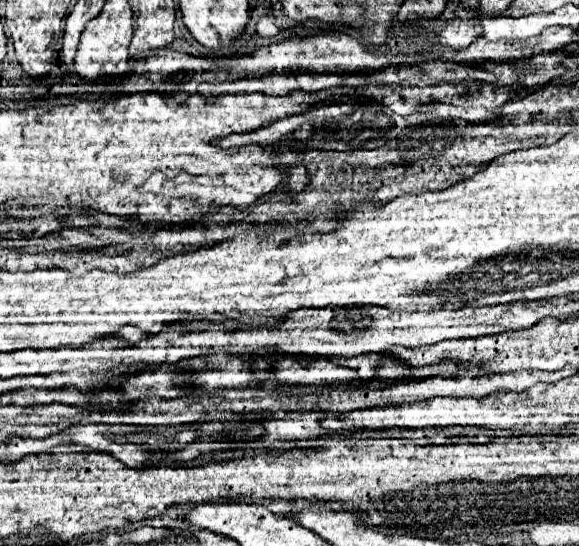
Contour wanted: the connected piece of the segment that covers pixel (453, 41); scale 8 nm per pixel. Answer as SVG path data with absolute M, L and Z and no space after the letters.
M450 20L446 28L440 34L440 44L450 46L452 50L468 48L472 42L476 42L482 36L482 26L474 24L472 20L466 24L459 24L459 20Z

